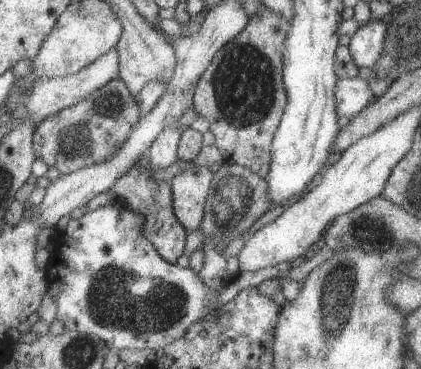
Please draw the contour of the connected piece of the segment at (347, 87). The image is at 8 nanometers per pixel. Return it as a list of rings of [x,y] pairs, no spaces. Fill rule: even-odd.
[[[344,77],[335,86],[335,110],[340,116],[356,116],[370,104],[374,94],[362,77]]]

